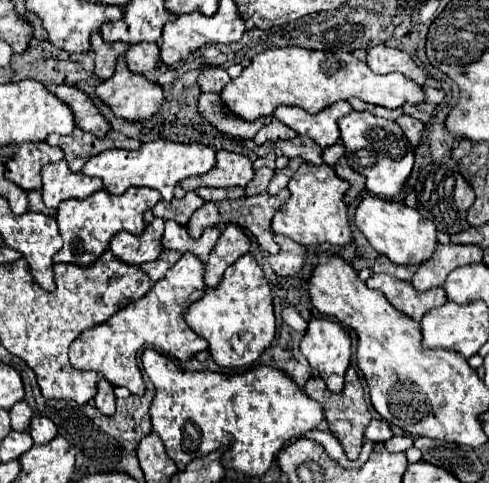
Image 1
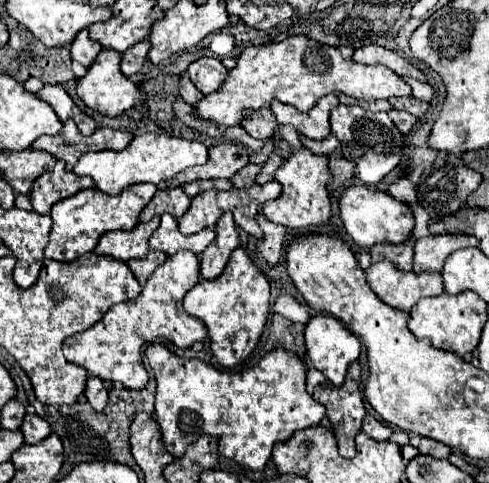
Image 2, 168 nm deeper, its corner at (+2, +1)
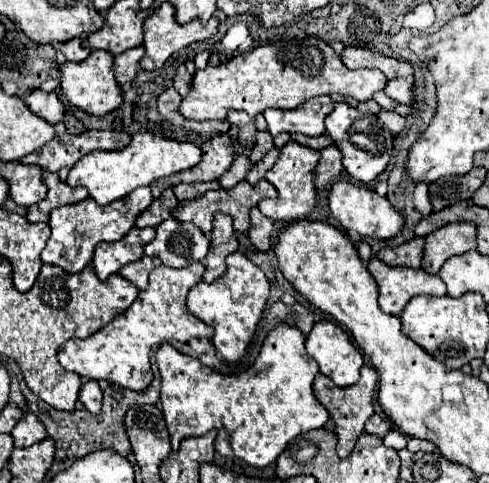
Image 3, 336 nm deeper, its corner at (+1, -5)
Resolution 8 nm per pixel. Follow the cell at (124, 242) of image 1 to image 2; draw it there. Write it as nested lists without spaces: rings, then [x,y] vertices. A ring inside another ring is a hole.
[[[153,217],[147,223],[139,223],[133,231],[109,231],[99,239],[95,253],[109,255],[119,261],[139,259],[149,251],[149,237],[157,229],[159,217]]]

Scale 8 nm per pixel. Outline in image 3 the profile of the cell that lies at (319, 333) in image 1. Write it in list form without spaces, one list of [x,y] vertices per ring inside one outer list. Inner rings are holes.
[[[330,319],[318,321],[306,337],[306,351],[318,361],[320,373],[330,377],[338,387],[348,387],[360,379],[362,353],[338,323]]]

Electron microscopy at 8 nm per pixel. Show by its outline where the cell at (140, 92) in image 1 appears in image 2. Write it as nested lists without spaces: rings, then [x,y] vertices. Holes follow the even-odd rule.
[[[103,49],[99,53],[99,57],[95,59],[95,63],[87,69],[87,75],[81,77],[79,85],[77,85],[77,93],[83,99],[83,103],[107,117],[117,117],[141,101],[139,85],[121,73],[119,63],[121,63],[121,55],[117,51]]]

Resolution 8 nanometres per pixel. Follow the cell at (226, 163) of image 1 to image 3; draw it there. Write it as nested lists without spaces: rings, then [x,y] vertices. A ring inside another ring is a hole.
[[[226,133],[214,135],[212,139],[204,141],[200,149],[202,149],[200,165],[196,165],[188,171],[180,171],[180,175],[176,175],[176,183],[194,183],[194,181],[218,179],[232,165],[234,141]]]

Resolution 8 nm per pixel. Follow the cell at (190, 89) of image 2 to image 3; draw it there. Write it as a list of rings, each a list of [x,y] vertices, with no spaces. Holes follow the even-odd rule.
[[[180,65],[180,67],[176,69],[176,75],[174,75],[174,89],[176,89],[182,97],[186,97],[186,95],[190,93],[190,87],[192,87],[192,75],[186,71],[184,65]]]

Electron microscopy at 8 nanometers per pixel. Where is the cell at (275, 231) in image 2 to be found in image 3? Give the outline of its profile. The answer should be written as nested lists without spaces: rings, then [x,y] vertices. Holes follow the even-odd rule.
[[[252,207],[250,229],[248,229],[250,243],[260,251],[268,251],[272,247],[272,231],[274,231],[274,221],[262,215],[258,207]]]

